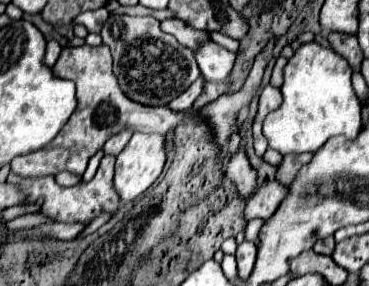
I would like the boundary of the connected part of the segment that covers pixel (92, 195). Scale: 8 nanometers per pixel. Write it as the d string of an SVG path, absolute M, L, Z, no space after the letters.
M105 155L101 159L101 165L97 169L97 175L91 181L81 181L75 187L61 187L55 183L55 179L43 177L43 197L45 197L45 205L43 205L43 215L61 221L61 223L89 223L93 221L97 215L101 215L103 211L111 211L115 213L119 209L119 197L113 189L113 167L115 167L115 157L113 155Z

